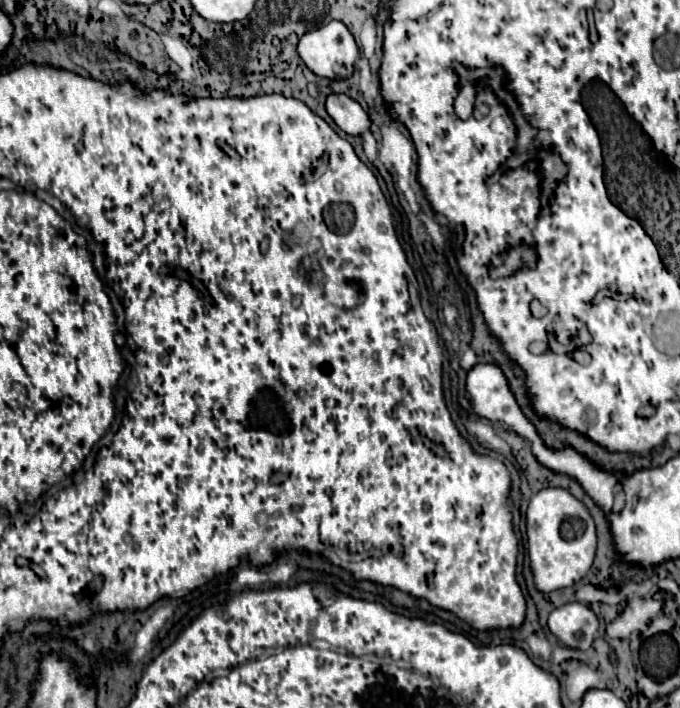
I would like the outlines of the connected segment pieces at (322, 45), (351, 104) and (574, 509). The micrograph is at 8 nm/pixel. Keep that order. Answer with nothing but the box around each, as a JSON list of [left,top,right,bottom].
[[296,20,360,80],[326,94,370,136],[526,488,596,594]]

